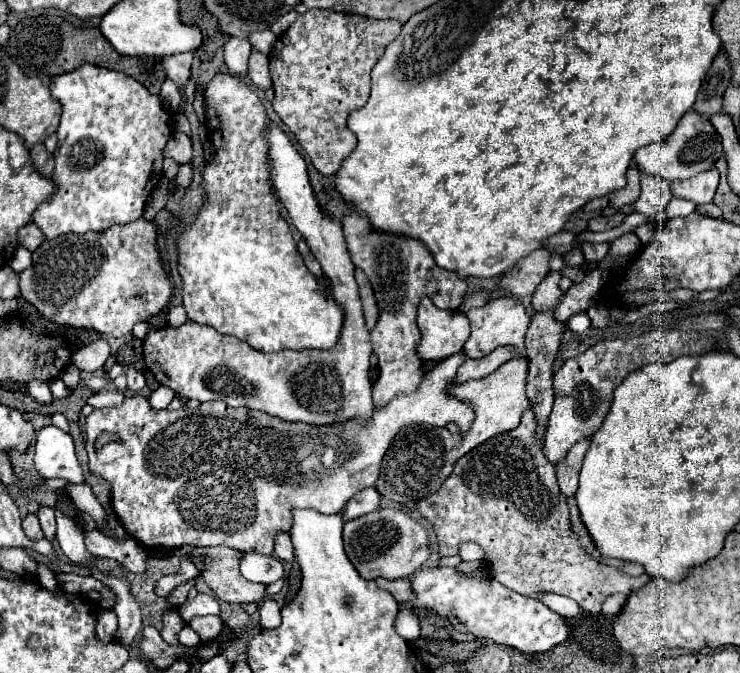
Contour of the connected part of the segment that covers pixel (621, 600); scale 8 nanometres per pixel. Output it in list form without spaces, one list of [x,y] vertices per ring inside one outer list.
[[[611,594],[605,602],[603,602],[603,614],[617,614],[623,604],[625,604],[627,596],[625,594]]]

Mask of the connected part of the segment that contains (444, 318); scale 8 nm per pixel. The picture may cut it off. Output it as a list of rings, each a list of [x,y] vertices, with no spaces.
[[[423,298],[417,308],[421,340],[417,356],[421,360],[445,360],[461,352],[469,338],[469,320],[457,310],[439,310],[431,298]]]

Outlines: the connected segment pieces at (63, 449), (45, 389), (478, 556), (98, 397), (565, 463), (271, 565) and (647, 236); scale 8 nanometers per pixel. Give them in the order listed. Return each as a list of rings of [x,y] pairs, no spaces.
[[[53,424],[41,428],[37,434],[35,468],[41,474],[41,478],[47,478],[47,480],[65,478],[73,484],[83,482],[83,472],[77,462],[71,436],[55,428]]]
[[[31,380],[31,382],[27,382],[27,392],[29,392],[37,402],[51,402],[51,400],[53,400],[47,382],[41,382],[41,380]]]
[[[467,542],[467,544],[463,544],[463,548],[459,546],[459,556],[461,556],[463,560],[483,560],[483,550],[481,550],[477,544]]]
[[[103,390],[103,392],[95,392],[89,400],[87,400],[93,408],[111,408],[117,402],[117,394],[111,390]]]
[[[583,438],[579,440],[569,452],[567,456],[555,466],[557,470],[557,480],[559,480],[559,488],[563,492],[563,496],[573,496],[577,492],[577,482],[579,482],[579,472],[581,472],[581,464],[585,458],[585,452],[589,448],[589,440]]]
[[[243,552],[241,576],[245,576],[251,582],[271,584],[283,576],[283,564],[275,556],[263,556],[259,552]]]
[[[651,222],[649,224],[641,224],[641,226],[633,228],[633,232],[641,238],[643,244],[649,244],[653,240],[653,236],[655,236],[655,226]]]

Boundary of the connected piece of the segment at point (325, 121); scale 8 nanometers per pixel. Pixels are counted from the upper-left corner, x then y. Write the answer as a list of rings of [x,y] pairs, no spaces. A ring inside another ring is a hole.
[[[309,10],[291,24],[287,32],[283,32],[271,54],[271,78],[273,78],[273,108],[277,116],[287,124],[287,128],[295,134],[297,142],[301,148],[309,154],[313,166],[321,174],[333,176],[339,170],[341,160],[353,152],[357,146],[355,134],[347,128],[347,116],[353,110],[359,110],[369,96],[369,84],[371,84],[371,68],[375,62],[381,58],[385,46],[393,42],[401,32],[401,22],[399,20],[377,20],[377,18],[367,18],[359,14],[345,14],[345,12],[335,12],[335,10]]]

